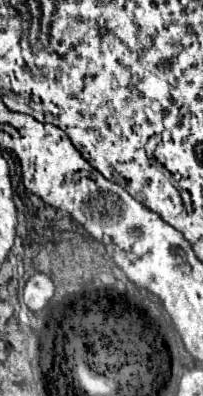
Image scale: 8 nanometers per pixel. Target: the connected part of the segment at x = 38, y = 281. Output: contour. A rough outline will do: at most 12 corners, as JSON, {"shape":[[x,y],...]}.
{"shape":[[36,273],[24,287],[30,311],[42,311],[54,295],[48,275]]}

